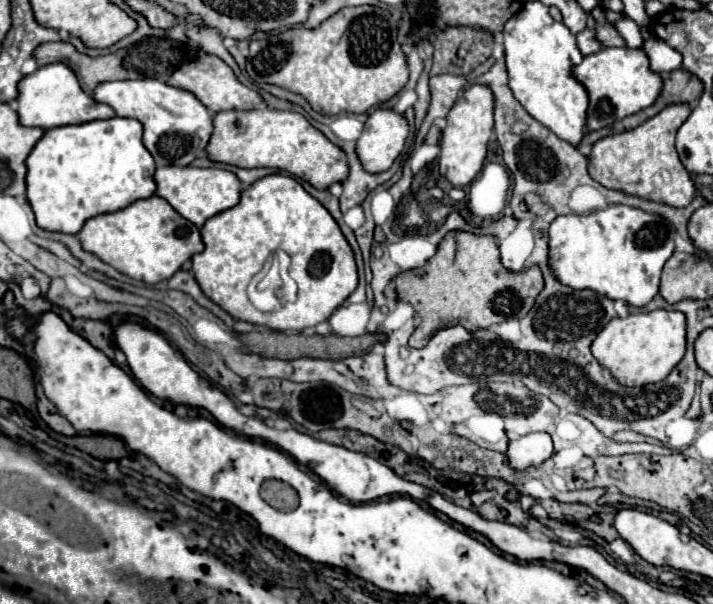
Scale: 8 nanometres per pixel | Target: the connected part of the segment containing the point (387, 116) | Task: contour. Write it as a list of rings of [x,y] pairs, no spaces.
[[[375,109],[357,139],[357,157],[367,173],[387,171],[399,157],[409,133],[407,119],[391,109]]]

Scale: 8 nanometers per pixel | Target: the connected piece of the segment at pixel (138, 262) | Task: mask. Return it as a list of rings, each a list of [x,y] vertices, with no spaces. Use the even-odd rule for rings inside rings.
[[[157,195],[133,201],[119,211],[91,217],[77,237],[87,253],[93,253],[103,263],[131,279],[143,279],[147,285],[169,279],[185,261],[189,261],[195,253],[201,253],[205,247],[199,227],[185,221],[165,199]]]

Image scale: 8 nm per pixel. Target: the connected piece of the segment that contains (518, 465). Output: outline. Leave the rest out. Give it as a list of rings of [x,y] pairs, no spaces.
[[[531,433],[519,439],[511,439],[507,445],[507,463],[509,467],[523,471],[529,467],[541,465],[553,455],[553,443],[547,433]]]

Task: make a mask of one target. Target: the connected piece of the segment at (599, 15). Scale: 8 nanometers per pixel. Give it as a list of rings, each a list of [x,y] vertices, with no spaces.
[[[597,5],[591,11],[591,17],[595,19],[595,27],[593,33],[597,37],[597,41],[601,43],[601,47],[625,47],[623,37],[617,33],[617,29],[605,19],[605,9],[601,5]]]

